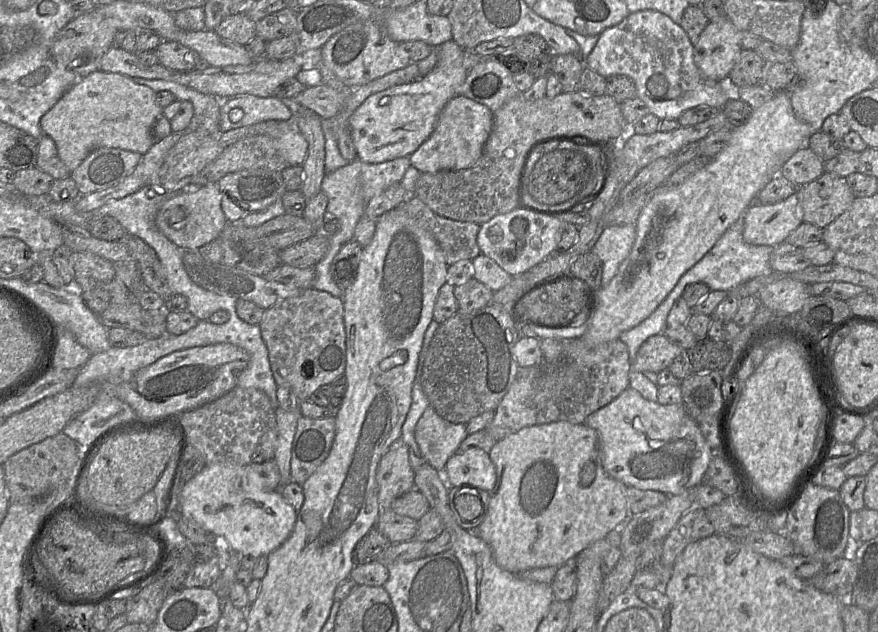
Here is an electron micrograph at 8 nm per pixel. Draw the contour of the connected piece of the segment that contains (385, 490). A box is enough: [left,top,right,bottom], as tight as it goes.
[376,438,415,508]

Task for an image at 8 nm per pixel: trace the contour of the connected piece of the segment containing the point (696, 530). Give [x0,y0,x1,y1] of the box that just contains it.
[660,506,715,565]

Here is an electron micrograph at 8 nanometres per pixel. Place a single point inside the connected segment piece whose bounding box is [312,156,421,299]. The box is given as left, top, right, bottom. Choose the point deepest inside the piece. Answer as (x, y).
(348, 189)

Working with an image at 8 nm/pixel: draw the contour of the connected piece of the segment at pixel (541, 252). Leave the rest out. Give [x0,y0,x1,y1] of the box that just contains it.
[477,206,563,277]

